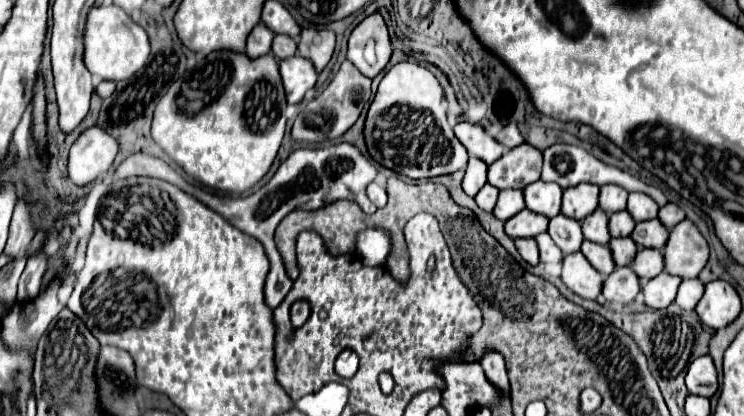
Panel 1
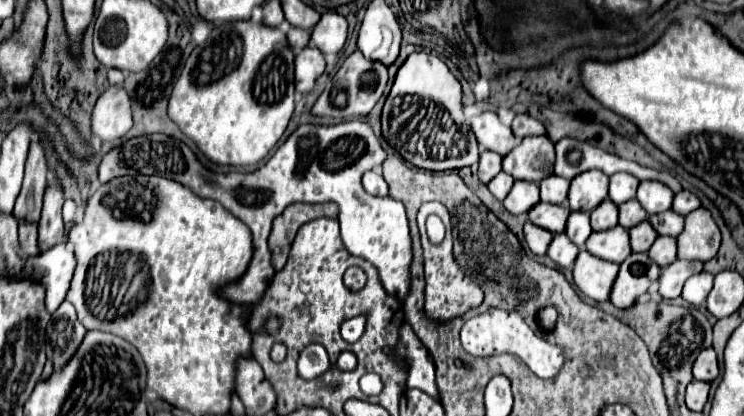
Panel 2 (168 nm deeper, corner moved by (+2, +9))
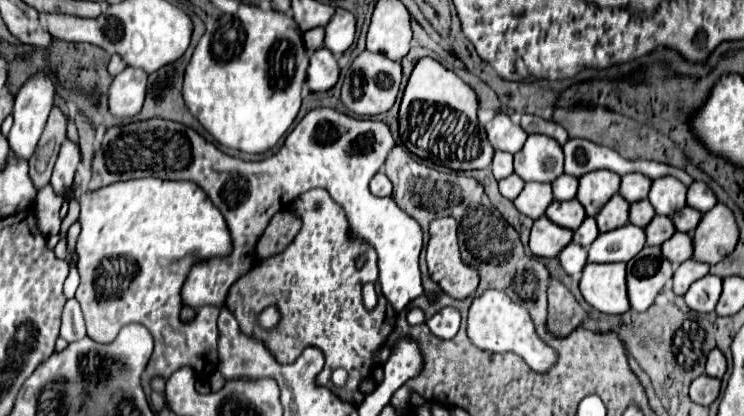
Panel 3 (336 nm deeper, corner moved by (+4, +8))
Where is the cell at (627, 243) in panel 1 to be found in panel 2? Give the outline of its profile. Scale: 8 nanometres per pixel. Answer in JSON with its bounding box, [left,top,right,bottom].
[629,221,657,253]

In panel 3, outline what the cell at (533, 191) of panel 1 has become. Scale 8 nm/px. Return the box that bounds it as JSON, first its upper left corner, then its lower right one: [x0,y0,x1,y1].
[553,174,579,200]

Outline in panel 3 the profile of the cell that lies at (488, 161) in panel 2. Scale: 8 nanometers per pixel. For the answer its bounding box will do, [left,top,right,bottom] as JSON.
[491,152,513,180]

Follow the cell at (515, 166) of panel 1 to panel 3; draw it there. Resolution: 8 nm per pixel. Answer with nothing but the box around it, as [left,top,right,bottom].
[515,136,563,182]

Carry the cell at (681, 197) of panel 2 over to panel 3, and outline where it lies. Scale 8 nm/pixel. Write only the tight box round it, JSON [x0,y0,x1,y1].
[687,182,717,212]

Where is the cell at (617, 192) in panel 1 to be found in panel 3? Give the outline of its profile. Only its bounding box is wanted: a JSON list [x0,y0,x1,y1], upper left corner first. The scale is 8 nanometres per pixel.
[619,172,651,202]

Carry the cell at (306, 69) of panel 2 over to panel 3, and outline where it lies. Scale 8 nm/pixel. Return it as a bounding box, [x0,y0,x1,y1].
[307,48,339,92]

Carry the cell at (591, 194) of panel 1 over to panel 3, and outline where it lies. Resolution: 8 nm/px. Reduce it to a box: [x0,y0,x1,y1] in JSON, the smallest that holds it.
[577,170,619,216]

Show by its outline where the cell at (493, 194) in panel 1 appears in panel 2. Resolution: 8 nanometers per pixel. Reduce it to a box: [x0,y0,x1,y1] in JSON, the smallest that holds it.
[487,171,515,201]

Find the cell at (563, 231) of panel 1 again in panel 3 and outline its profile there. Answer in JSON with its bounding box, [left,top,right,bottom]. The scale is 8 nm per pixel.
[573,218,599,248]

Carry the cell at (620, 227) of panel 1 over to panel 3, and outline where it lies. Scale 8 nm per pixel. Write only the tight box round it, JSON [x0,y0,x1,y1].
[629,200,655,228]

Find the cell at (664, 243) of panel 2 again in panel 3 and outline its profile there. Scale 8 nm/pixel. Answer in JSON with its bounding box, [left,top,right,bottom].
[661,232,693,266]

